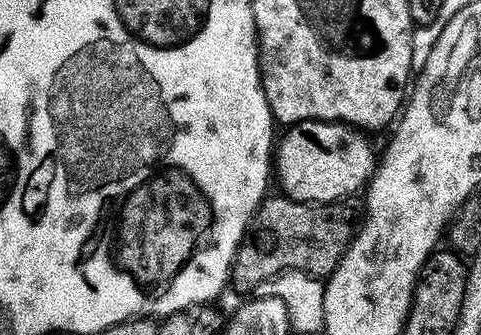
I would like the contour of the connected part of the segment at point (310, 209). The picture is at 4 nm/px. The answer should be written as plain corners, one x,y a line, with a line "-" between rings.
284,194
270,195
262,200
257,207
255,217
255,232
257,228
257,248
250,242
242,243
237,250
237,259
233,261
231,273
232,287
237,287
241,292
249,292
252,288
260,286
264,280
272,276
280,277
290,272
305,272
309,276
327,278
337,268
337,263
343,258
343,254
349,249
351,239
351,227
349,220
341,212
336,212
336,207
328,204
305,204
301,200
290,200

